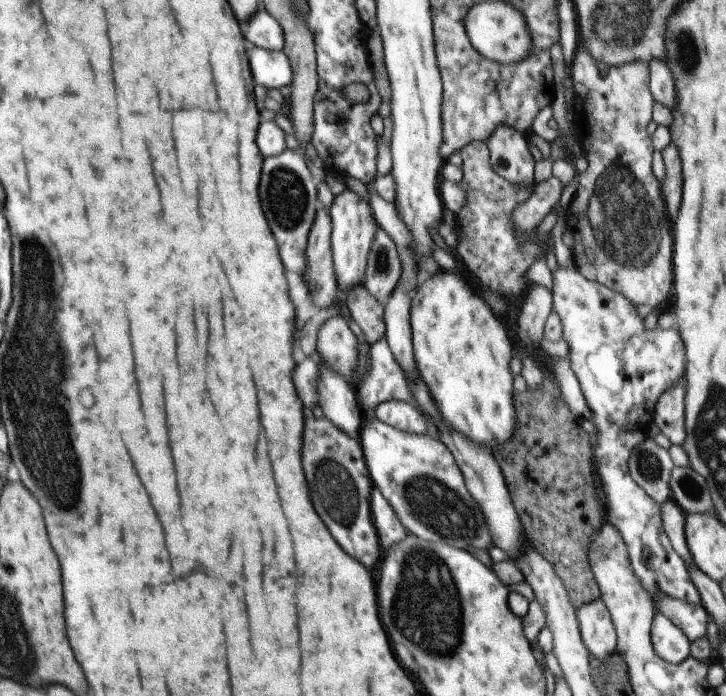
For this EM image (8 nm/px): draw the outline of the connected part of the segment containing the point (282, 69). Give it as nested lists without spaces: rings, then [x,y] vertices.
[[[244,40],[248,62],[256,84],[264,84],[266,88],[284,88],[293,83],[293,70],[282,51],[269,51],[256,48],[248,40]]]

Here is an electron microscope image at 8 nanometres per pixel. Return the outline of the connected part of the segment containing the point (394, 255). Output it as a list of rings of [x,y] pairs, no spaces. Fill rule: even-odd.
[[[379,227],[365,270],[364,288],[382,306],[388,302],[401,275],[401,260],[394,241]]]

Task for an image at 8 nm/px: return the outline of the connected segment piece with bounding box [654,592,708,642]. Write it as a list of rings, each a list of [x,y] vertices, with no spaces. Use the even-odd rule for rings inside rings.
[[[660,592],[654,598],[656,598],[656,611],[664,614],[676,628],[680,628],[690,642],[706,637],[708,614],[701,604],[674,600]]]

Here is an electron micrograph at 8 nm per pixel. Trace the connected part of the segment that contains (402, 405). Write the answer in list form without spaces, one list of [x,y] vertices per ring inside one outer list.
[[[408,401],[383,402],[371,414],[384,424],[407,433],[421,435],[428,432],[428,424],[422,411]]]

